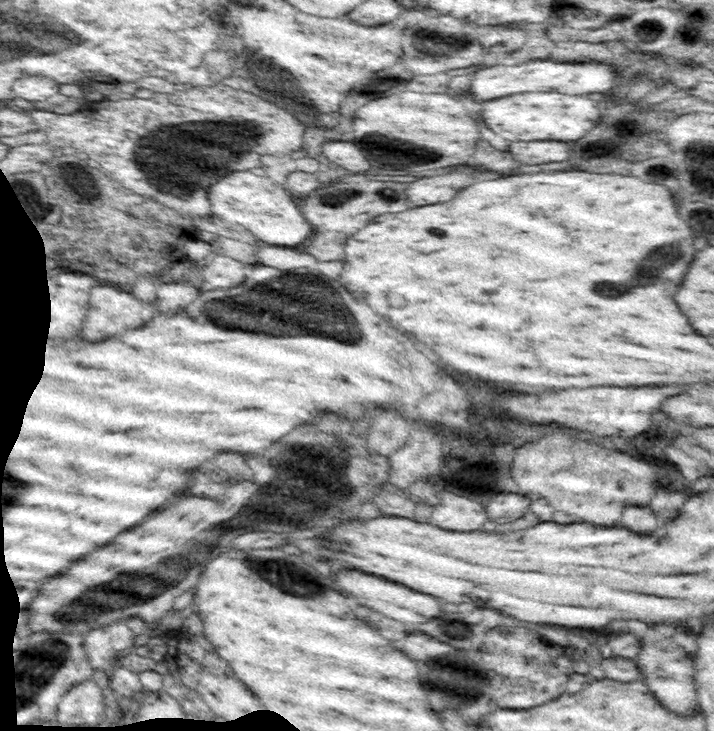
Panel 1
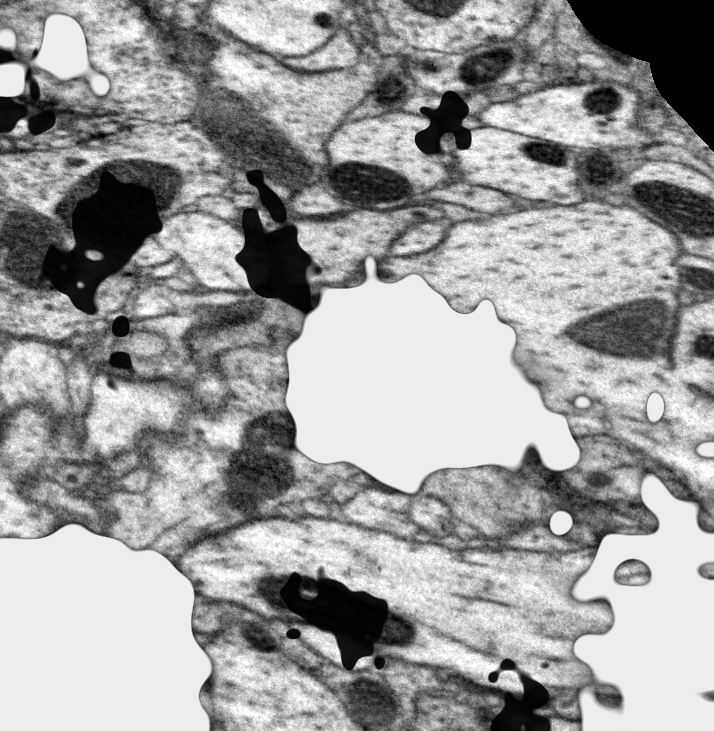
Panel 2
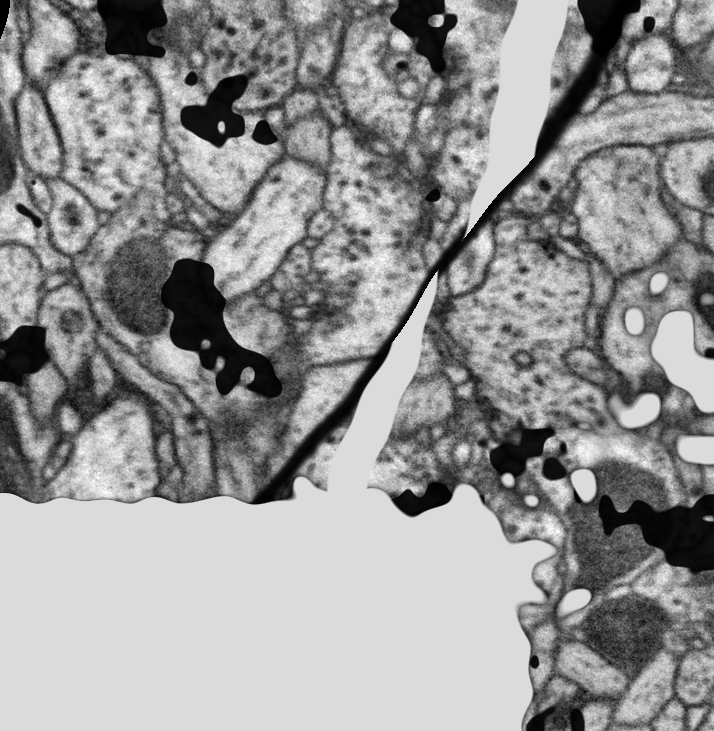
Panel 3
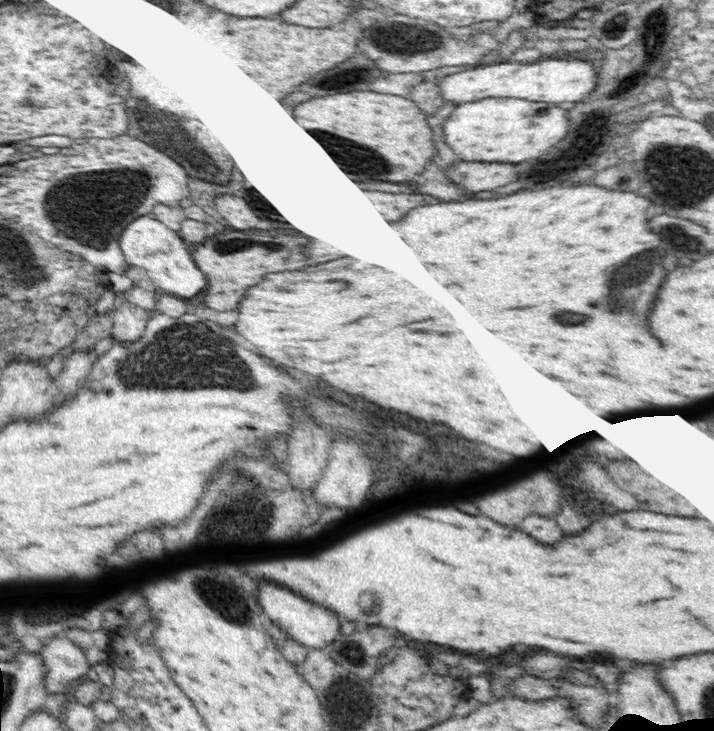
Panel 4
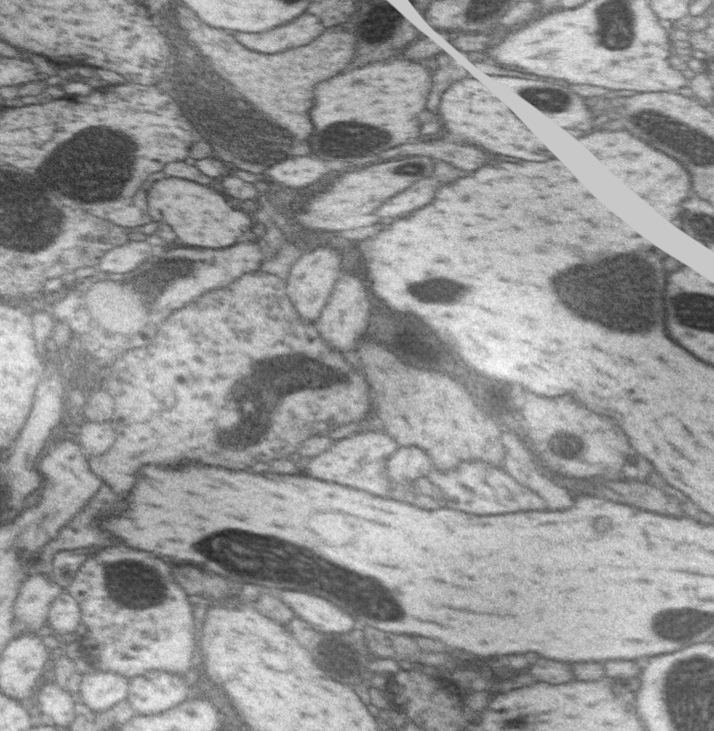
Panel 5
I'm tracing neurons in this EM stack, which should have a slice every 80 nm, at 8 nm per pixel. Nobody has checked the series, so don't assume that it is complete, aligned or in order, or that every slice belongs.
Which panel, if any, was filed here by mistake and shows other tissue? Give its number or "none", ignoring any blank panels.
3

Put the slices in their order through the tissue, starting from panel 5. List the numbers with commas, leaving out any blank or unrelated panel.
5, 2, 4, 1

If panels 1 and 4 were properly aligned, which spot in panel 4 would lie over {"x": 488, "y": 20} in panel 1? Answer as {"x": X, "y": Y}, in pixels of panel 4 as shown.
{"x": 455, "y": 21}

